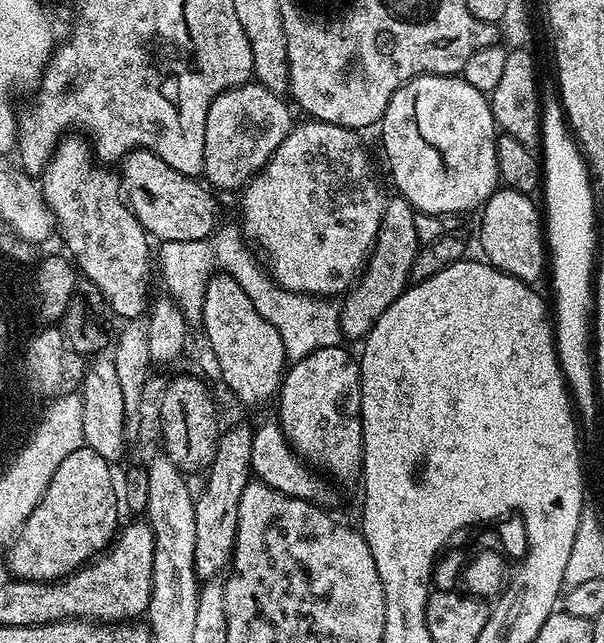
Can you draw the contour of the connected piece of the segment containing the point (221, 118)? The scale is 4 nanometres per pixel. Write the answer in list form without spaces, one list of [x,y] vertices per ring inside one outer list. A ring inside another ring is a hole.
[[[249,82],[219,92],[214,102],[210,102],[210,110],[206,114],[206,146],[202,176],[213,189],[243,189],[244,185],[266,166],[274,150],[278,150],[280,143],[294,127],[293,109],[289,101],[284,99],[281,93],[271,92],[262,83]]]

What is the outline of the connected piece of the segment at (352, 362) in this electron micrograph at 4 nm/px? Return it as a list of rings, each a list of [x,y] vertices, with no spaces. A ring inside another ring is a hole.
[[[337,346],[314,350],[314,354],[301,356],[293,364],[296,365],[285,371],[278,393],[280,429],[298,455],[327,473],[337,485],[355,480],[357,483],[364,466],[357,357],[351,356],[344,346]]]

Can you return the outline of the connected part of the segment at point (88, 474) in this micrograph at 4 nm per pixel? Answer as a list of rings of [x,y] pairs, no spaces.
[[[87,446],[74,450],[74,454],[62,461],[62,466],[54,470],[54,478],[50,478],[50,486],[46,486],[46,494],[42,494],[38,506],[32,511],[30,518],[26,518],[15,540],[6,549],[8,568],[13,577],[45,582],[59,580],[84,567],[111,545],[118,535],[120,512],[122,513],[118,503],[118,484],[117,481],[116,484],[112,481],[112,468],[109,460]]]

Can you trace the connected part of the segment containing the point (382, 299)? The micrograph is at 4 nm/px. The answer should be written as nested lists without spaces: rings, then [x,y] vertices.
[[[394,196],[387,201],[384,207],[383,220],[380,223],[379,233],[373,253],[368,258],[359,278],[343,293],[340,307],[340,324],[343,335],[349,340],[363,341],[378,318],[401,296],[411,281],[414,258],[421,240],[417,236],[414,225],[416,211],[407,199]]]

